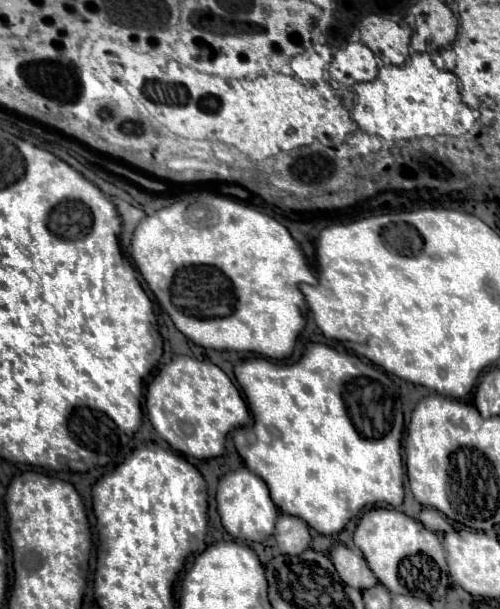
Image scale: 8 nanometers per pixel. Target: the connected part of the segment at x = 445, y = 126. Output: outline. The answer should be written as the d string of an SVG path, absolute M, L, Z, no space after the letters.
M415 53L405 65L385 65L379 69L375 81L355 83L353 119L359 129L369 135L379 135L385 141L435 137L435 135L463 135L473 123L473 111L461 101L459 79L449 71L439 71L429 53Z

